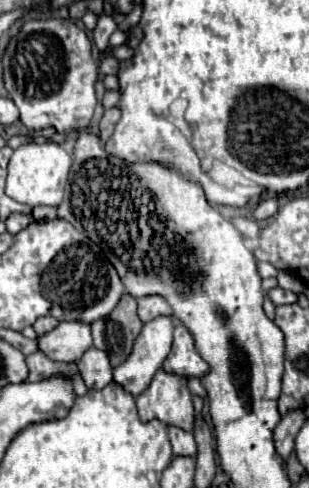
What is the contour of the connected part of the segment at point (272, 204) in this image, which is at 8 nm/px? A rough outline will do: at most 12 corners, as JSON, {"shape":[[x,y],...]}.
{"shape":[[269,197],[257,203],[253,217],[269,219],[277,213],[279,199]]}

